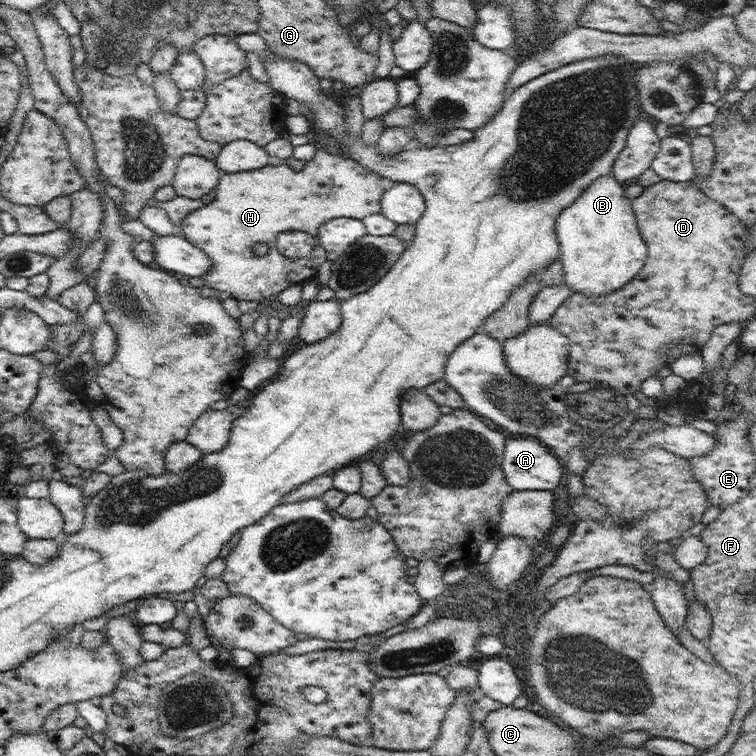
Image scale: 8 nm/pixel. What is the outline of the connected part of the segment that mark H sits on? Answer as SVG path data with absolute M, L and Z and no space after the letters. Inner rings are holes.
M323 149L315 152L314 158L306 163L302 171L296 171L289 165L266 165L251 171L222 173L217 185L216 198L202 208L190 212L183 220L180 230L183 236L194 246L201 248L211 258L213 267L202 276L206 285L221 293L229 292L237 300L252 300L260 303L269 301L291 284L305 283L314 279L319 266L327 261L326 251L318 244L312 254L306 258L288 258L277 249L278 234L288 230L300 230L317 238L318 228L332 218L350 217L362 220L367 216L381 212L383 186L378 173L357 163L350 156L336 156ZM264 242L268 251L264 256L254 253L254 244Z

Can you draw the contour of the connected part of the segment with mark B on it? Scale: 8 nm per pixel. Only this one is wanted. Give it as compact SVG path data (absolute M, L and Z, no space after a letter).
M613 173L593 180L592 184L568 208L565 208L562 214L559 214L556 221L556 236L565 283L571 292L581 292L584 296L606 296L622 288L642 270L648 256L631 200L625 195L625 185L618 182Z

